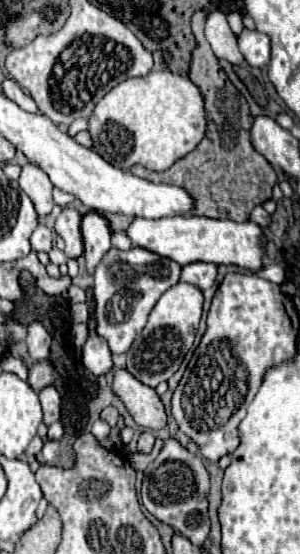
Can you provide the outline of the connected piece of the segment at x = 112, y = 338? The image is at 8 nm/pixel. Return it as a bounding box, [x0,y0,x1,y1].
[95,248,181,354]

